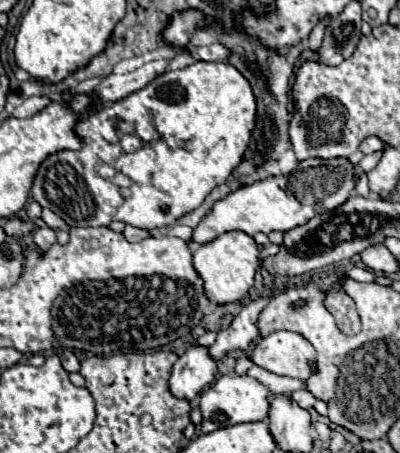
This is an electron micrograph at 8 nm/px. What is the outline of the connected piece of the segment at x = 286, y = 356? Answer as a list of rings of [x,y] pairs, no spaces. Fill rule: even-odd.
[[[276,331],[256,343],[250,359],[270,373],[306,379],[314,369],[316,351],[302,335]]]

